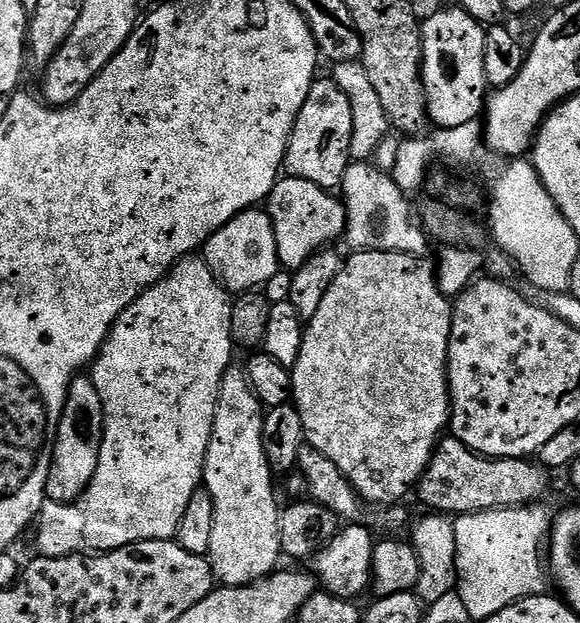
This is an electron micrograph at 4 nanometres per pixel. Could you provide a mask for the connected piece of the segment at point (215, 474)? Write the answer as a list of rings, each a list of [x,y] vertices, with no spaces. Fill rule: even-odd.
[[[231,366],[224,374],[216,402],[216,418],[212,426],[212,438],[208,442],[206,469],[202,471],[202,483],[212,498],[212,546],[210,547],[210,569],[217,583],[227,588],[255,584],[279,567],[278,559],[284,553],[280,542],[280,503],[274,497],[275,473],[264,454],[262,435],[264,434],[264,409],[252,390],[246,377],[245,367]]]

